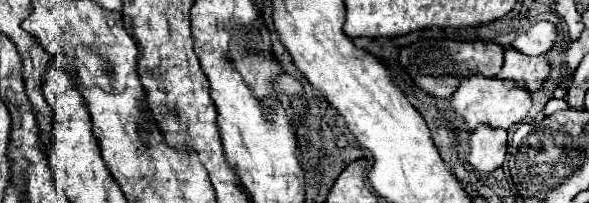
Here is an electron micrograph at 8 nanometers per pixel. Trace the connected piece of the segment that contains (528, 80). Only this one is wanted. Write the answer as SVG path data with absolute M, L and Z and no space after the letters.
M507 47L505 49L505 65L501 73L497 75L499 79L511 79L511 81L521 81L529 91L537 91L549 77L551 65L547 57L529 57L519 53L517 49Z

